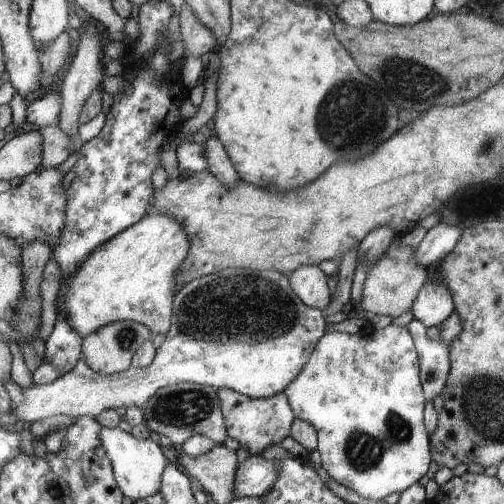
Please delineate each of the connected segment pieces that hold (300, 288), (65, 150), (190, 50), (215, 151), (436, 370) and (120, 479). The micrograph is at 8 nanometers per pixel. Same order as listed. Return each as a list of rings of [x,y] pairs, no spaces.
[[[302,265],[288,275],[293,289],[302,300],[324,312],[330,302],[330,288],[326,282],[326,274],[318,265]]]
[[[48,125],[39,129],[42,134],[42,167],[58,167],[70,155],[70,138],[56,125]]]
[[[186,2],[181,6],[179,13],[179,29],[185,58],[200,57],[202,54],[214,50],[215,38],[213,32],[201,24],[194,14],[193,8]]]
[[[212,133],[203,145],[208,163],[207,168],[219,178],[223,185],[234,184],[238,180],[239,174],[218,137]]]
[[[413,319],[405,326],[414,337],[414,342],[421,355],[421,379],[426,401],[432,401],[442,394],[448,384],[449,370],[452,365],[450,349],[442,341],[430,340],[426,336],[427,327],[422,322]]]
[[[105,427],[101,430],[101,442],[113,463],[114,474],[122,494],[134,502],[159,490],[162,473],[169,461],[162,453],[162,448],[155,437],[138,440],[132,433],[127,433],[119,427],[113,429]]]

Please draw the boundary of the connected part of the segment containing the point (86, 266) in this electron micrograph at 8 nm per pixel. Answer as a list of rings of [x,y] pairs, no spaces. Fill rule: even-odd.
[[[146,213],[140,221],[97,246],[85,258],[85,261],[82,261],[80,269],[74,271],[71,277],[61,280],[55,300],[57,314],[58,311],[61,311],[69,322],[70,328],[78,331],[83,337],[114,321],[142,323],[149,327],[154,335],[168,334],[171,329],[170,318],[174,317],[172,312],[172,296],[176,294],[174,277],[177,268],[189,253],[190,245],[185,227],[173,216]],[[146,300],[152,302],[152,308],[144,310],[142,302],[146,302]]]

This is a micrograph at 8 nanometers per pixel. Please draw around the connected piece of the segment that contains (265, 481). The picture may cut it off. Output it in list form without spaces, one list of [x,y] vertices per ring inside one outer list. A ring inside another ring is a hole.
[[[260,455],[248,457],[237,468],[233,488],[234,497],[261,497],[273,488],[279,467],[272,459]]]

